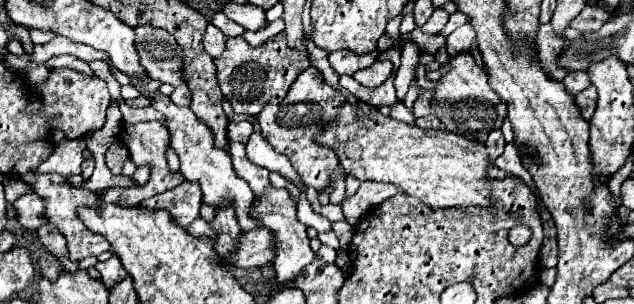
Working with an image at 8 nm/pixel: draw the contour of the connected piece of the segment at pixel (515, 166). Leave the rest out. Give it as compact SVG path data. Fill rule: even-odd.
M506 146L504 154L496 158L494 166L500 168L500 170L504 170L504 172L508 172L508 174L516 174L516 176L518 176L526 186L530 186L530 190L534 192L532 176L530 176L530 172L520 164L520 156L518 156L518 152L516 152L514 146Z

